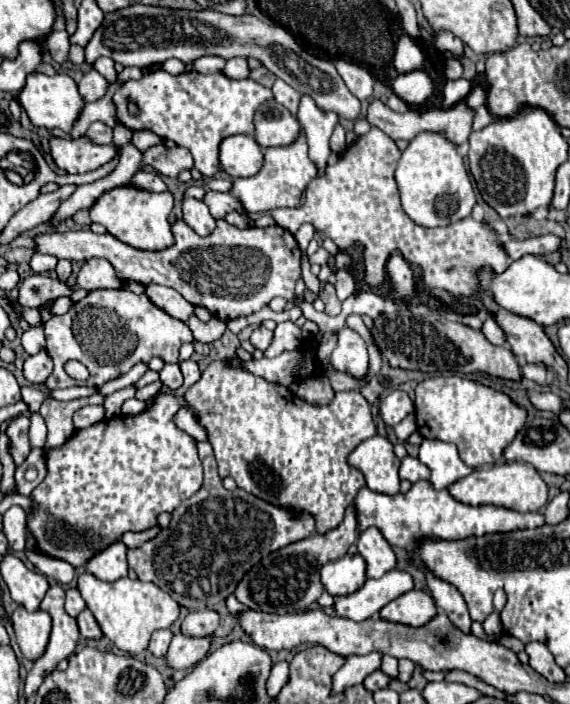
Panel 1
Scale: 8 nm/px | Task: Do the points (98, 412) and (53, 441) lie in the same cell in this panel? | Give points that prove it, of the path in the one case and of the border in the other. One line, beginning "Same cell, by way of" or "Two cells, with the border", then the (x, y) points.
Two cells, with the border (75, 431), (73, 417), (74, 414), (80, 408), (84, 408), (84, 406), (103, 405)

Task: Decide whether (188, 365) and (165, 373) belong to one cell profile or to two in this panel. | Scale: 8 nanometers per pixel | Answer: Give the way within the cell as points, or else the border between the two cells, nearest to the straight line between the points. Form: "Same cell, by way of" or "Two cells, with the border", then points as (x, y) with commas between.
Two cells, with the border (162, 386), (165, 386), (169, 389), (179, 389), (183, 385), (183, 374), (180, 370), (179, 364)

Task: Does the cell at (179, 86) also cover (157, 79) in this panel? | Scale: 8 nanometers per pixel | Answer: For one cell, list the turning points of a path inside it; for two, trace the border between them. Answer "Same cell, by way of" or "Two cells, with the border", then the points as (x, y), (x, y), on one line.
Same cell, by way of (168, 82)

